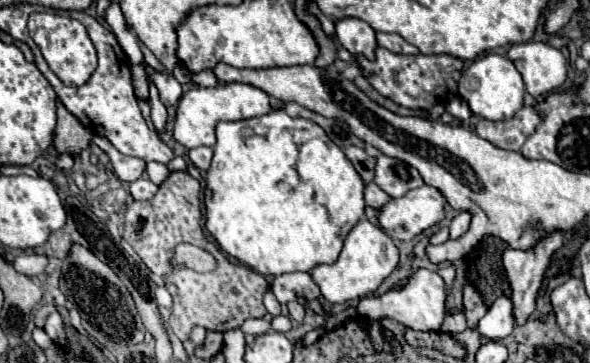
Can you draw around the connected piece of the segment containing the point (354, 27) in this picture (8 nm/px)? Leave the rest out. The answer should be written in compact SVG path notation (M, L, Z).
M342 18L336 22L338 42L352 54L362 54L368 60L374 58L376 36L374 30L360 18Z

